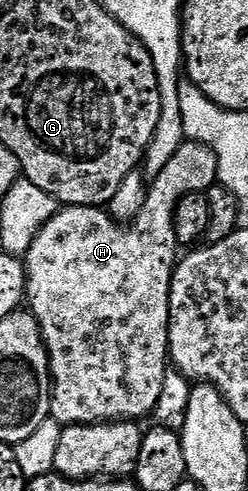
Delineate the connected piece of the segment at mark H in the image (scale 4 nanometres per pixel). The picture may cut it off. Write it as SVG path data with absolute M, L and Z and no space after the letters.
M186 140L172 154L168 166L160 170L158 176L153 177L149 185L144 206L140 206L140 214L136 214L134 220L125 226L119 226L109 211L101 207L76 208L73 206L63 207L58 210L45 226L36 234L30 249L24 255L26 266L26 299L28 311L36 318L36 322L42 331L42 341L46 347L46 353L50 359L50 416L57 424L69 426L72 424L105 424L116 420L128 420L138 422L141 416L150 416L160 397L163 389L165 374L170 360L170 287L174 281L174 270L178 267L180 259L180 245L174 229L174 215L176 206L184 194L193 192L206 193L218 184L218 156L203 144L200 140Z

